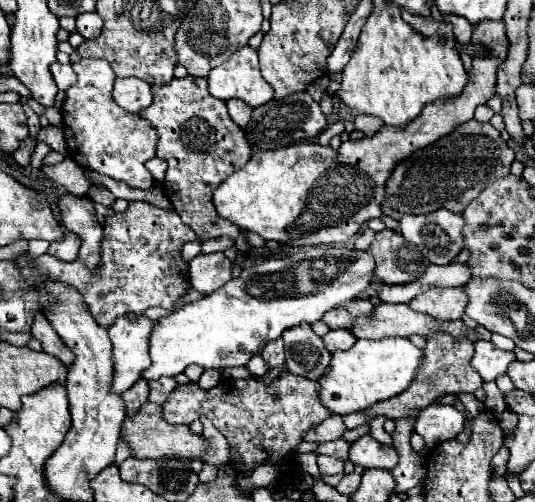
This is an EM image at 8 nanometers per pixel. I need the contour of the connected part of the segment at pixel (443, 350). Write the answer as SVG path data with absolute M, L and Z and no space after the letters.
M444 332L432 334L426 342L420 368L416 370L414 382L408 386L408 390L404 390L402 394L398 394L394 398L388 398L386 402L370 406L366 412L370 414L370 418L374 418L378 414L386 414L392 420L396 420L396 418L416 416L422 408L430 406L438 396L456 394L456 392L474 393L482 387L483 380L470 365L473 355L474 344L468 338L454 338Z

